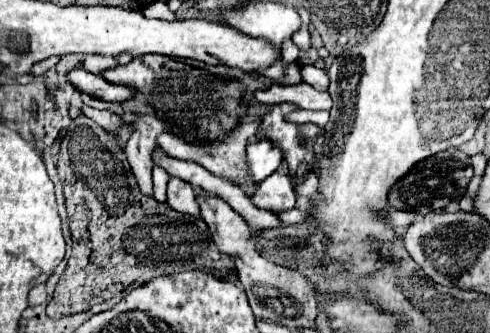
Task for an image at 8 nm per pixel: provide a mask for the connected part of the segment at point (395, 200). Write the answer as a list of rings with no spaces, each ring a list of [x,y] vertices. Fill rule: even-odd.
[[[446,149],[442,153],[436,153],[420,163],[416,163],[392,189],[388,195],[388,205],[402,211],[412,211],[426,215],[430,211],[444,209],[450,201],[460,201],[460,197],[466,191],[468,181],[472,179],[472,165],[466,153]]]

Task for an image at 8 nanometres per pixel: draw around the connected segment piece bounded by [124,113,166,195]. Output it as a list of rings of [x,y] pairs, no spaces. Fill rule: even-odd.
[[[136,113],[134,121],[130,121],[128,125],[132,125],[132,135],[126,141],[124,149],[128,155],[128,163],[132,167],[132,173],[136,175],[140,191],[144,191],[144,195],[152,195],[154,163],[150,159],[150,153],[156,147],[156,137],[166,131],[166,127],[160,119],[146,113]]]

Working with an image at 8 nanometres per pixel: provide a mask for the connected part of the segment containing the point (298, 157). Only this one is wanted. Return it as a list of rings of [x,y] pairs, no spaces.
[[[280,103],[270,107],[262,119],[260,119],[260,127],[258,133],[264,133],[266,139],[270,139],[272,143],[276,143],[284,155],[284,161],[288,165],[288,175],[294,183],[304,181],[304,173],[298,173],[298,167],[302,163],[310,165],[310,171],[314,169],[316,163],[316,139],[322,133],[322,127],[314,125],[314,123],[292,123],[286,119],[288,113],[296,111],[298,107],[294,103]]]

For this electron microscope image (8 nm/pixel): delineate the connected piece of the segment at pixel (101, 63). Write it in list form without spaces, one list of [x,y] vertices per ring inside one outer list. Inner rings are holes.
[[[86,55],[86,57],[84,57],[82,67],[84,67],[88,73],[102,75],[106,69],[112,69],[112,67],[118,67],[118,65],[126,65],[126,63],[130,63],[130,61],[132,61],[132,57],[130,57],[130,55],[118,55],[118,57]]]

